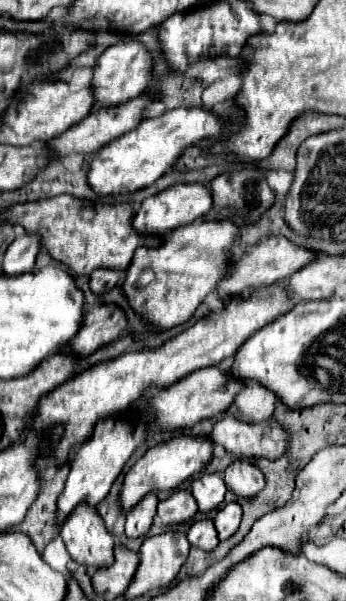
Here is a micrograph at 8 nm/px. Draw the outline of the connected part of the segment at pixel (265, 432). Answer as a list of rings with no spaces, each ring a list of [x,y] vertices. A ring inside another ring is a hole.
[[[224,416],[212,428],[210,440],[222,444],[230,454],[278,460],[288,448],[290,432],[276,424],[274,418],[264,422],[244,422],[236,416]]]

